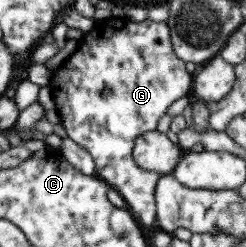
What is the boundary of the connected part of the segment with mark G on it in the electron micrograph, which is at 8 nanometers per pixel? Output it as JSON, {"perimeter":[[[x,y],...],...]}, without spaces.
{"perimeter":[[[112,17],[94,22],[91,29],[83,33],[75,51],[51,72],[49,96],[66,136],[87,150],[94,161],[93,175],[107,182],[123,198],[128,211],[141,228],[149,228],[152,223],[155,224],[154,189],[161,175],[143,170],[135,164],[131,157],[134,139],[146,131],[155,130],[159,117],[171,103],[191,91],[192,76],[185,70],[184,61],[173,53],[166,23],[148,18],[141,23]]]}

